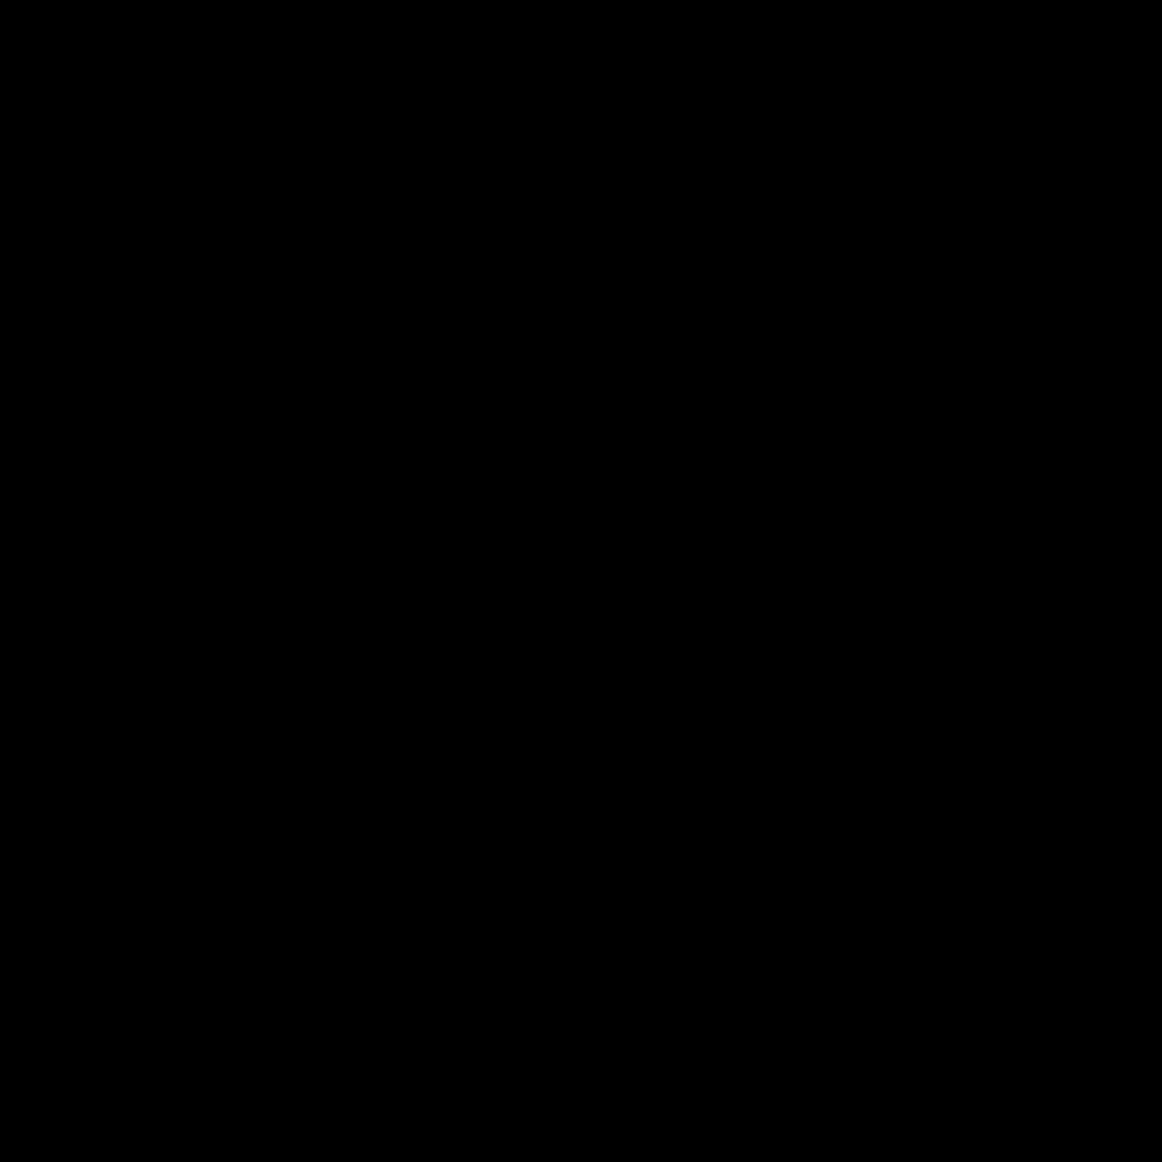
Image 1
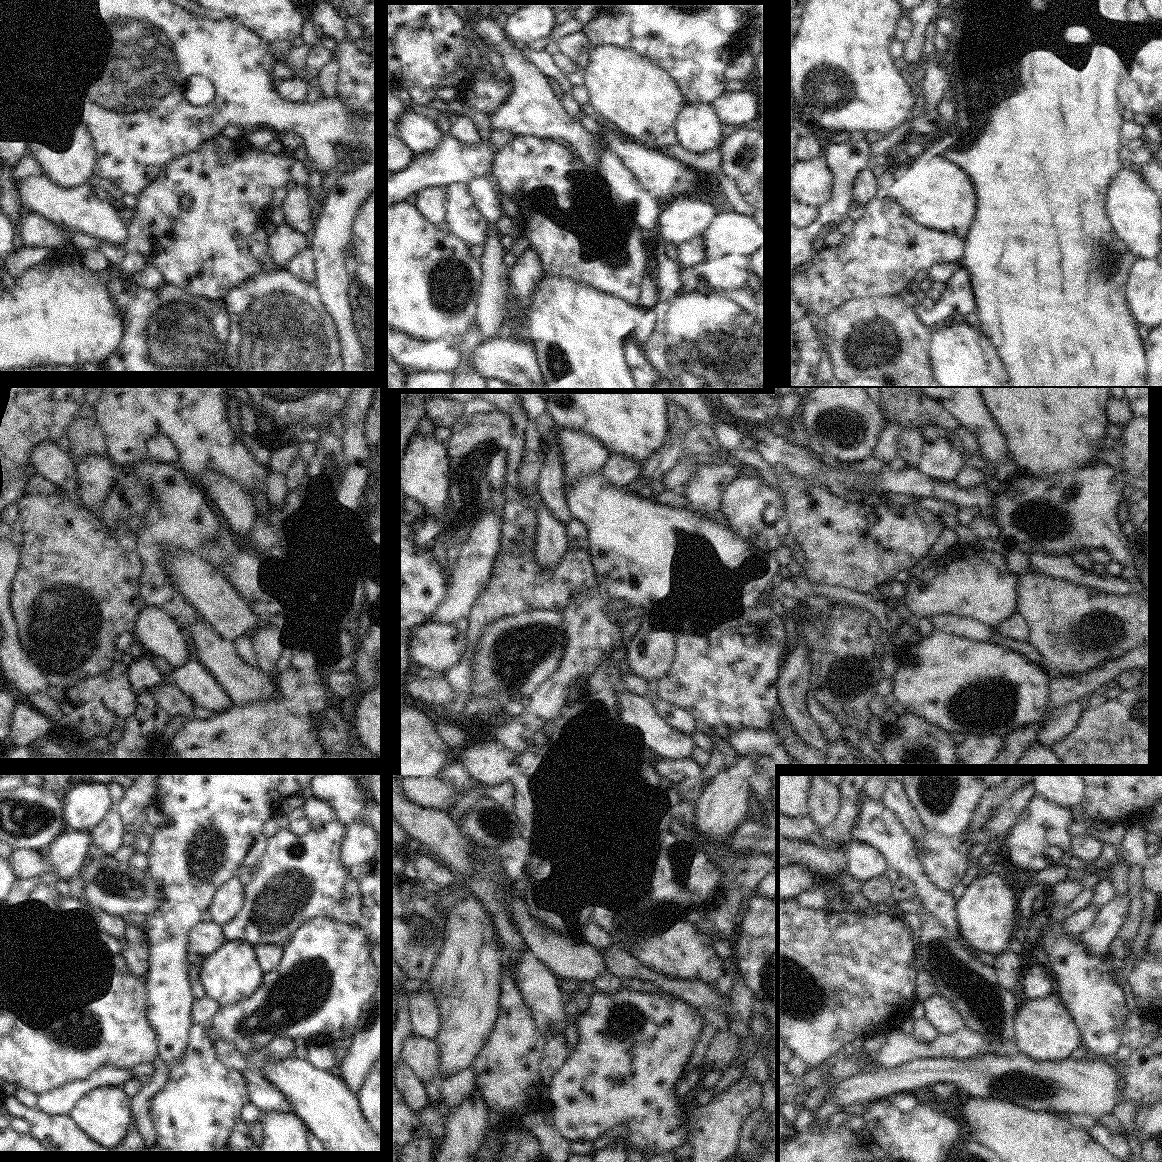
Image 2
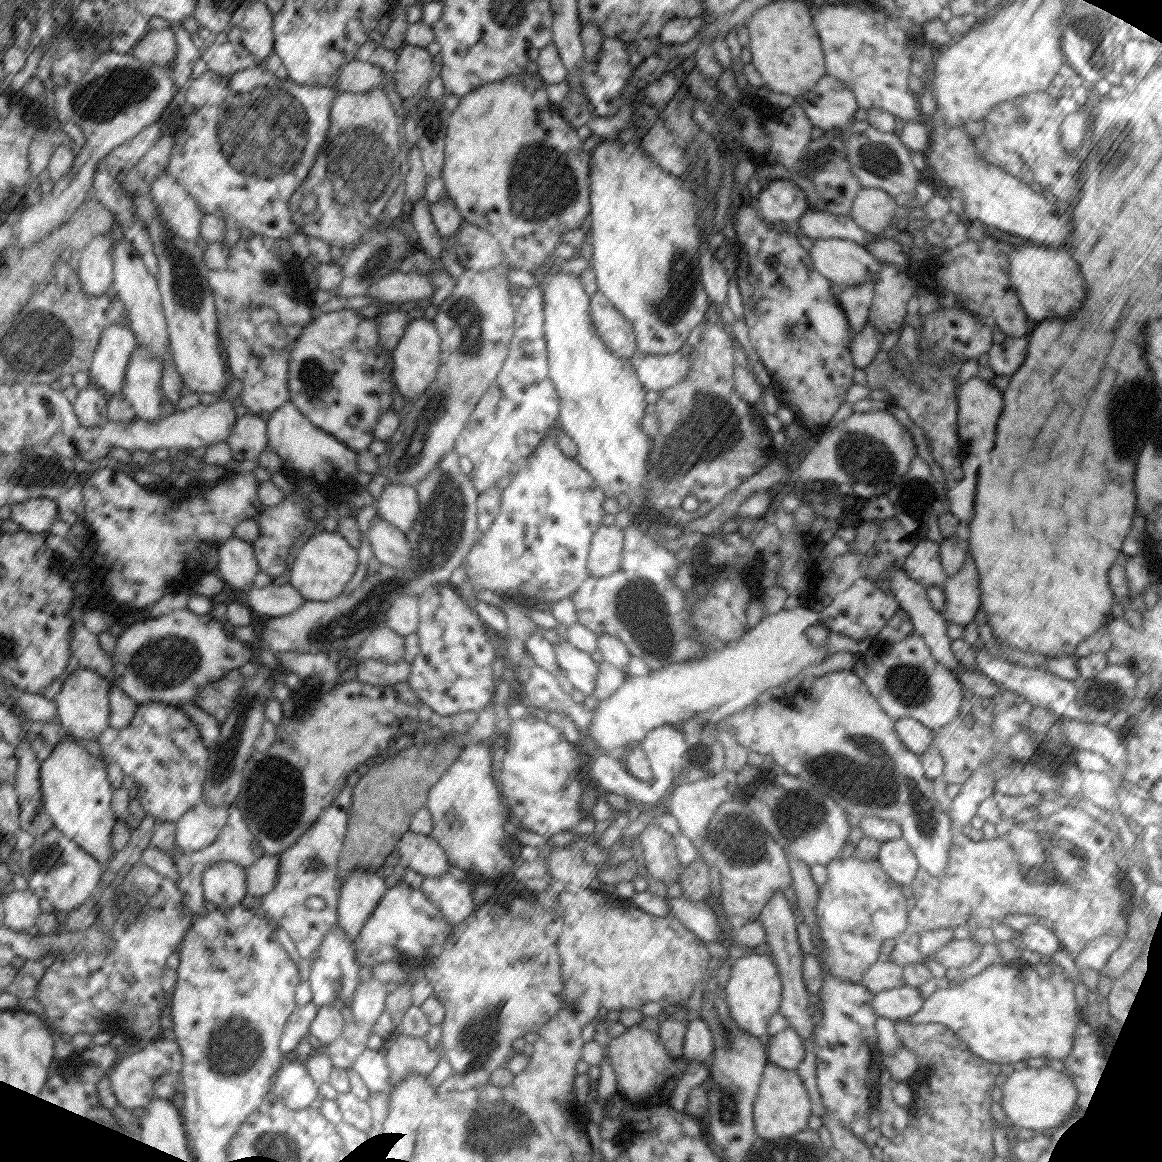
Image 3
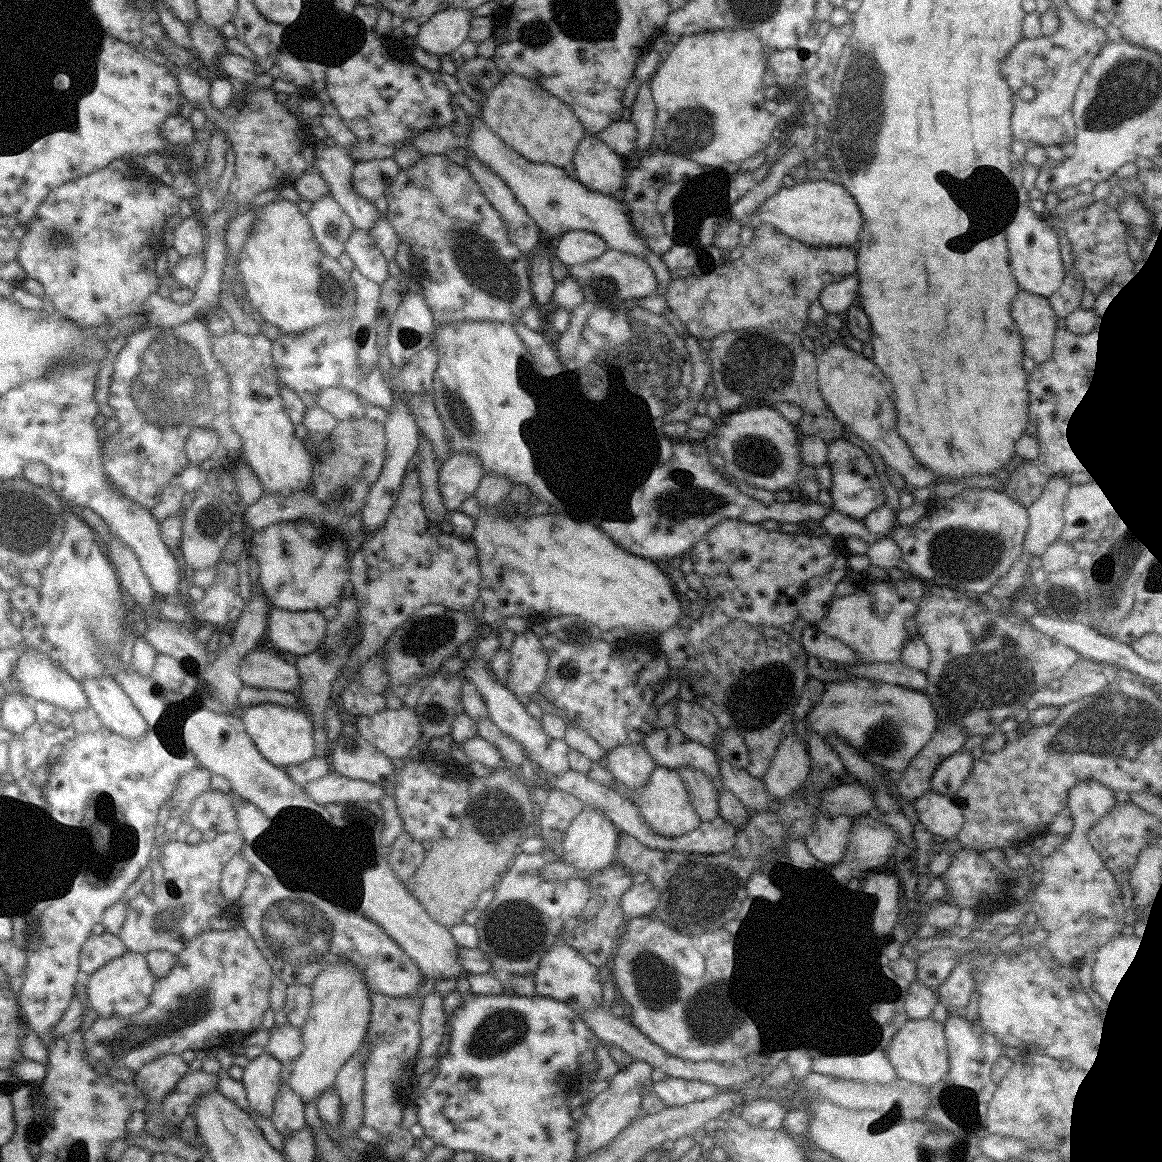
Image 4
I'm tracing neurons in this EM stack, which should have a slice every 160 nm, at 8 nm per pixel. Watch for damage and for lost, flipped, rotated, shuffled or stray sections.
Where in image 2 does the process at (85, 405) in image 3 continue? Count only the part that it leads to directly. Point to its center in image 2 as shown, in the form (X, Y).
(119, 699)

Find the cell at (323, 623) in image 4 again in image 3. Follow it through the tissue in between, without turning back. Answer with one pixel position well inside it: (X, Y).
(398, 506)

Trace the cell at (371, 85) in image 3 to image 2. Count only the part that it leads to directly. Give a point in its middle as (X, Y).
(287, 243)

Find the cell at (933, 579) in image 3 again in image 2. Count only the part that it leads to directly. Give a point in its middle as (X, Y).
(937, 459)

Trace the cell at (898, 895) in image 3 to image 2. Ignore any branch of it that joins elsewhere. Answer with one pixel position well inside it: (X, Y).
(1041, 825)

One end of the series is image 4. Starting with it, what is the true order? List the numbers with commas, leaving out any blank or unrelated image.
4, 2, 3

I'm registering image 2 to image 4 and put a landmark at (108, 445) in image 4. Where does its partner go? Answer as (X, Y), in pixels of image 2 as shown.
(227, 417)

